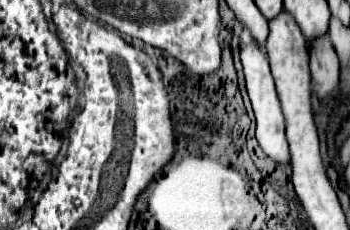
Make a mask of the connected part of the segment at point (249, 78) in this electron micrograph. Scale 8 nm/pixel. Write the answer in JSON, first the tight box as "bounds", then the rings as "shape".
{"bounds":[240,41,290,165],"shape":[[[254,41],[242,43],[240,47],[240,59],[244,65],[244,75],[246,75],[246,89],[254,107],[254,115],[256,115],[256,139],[262,147],[262,151],[276,163],[284,165],[290,161],[290,153],[286,147],[286,137],[284,137],[284,119],[282,119],[282,109],[278,107],[278,95],[274,91],[274,79],[270,75],[270,67],[268,67],[268,59],[266,55],[258,49],[258,45]]]}

